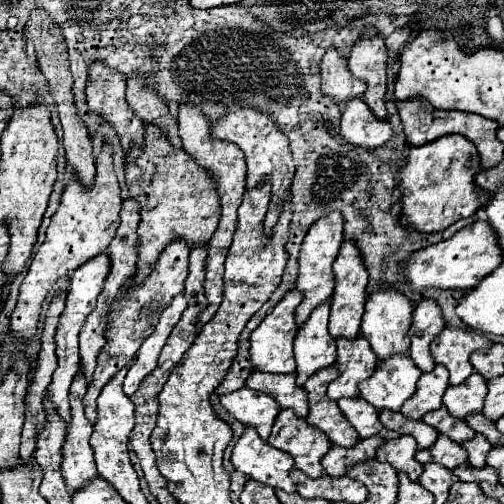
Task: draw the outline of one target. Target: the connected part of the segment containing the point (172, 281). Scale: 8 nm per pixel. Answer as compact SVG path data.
M173 241L159 255L153 273L143 281L143 285L131 285L129 293L125 297L119 297L113 303L113 311L111 311L111 319L109 319L111 323L109 323L109 329L107 329L107 345L101 349L101 353L97 357L93 383L89 385L87 395L83 397L85 417L89 419L91 425L95 425L95 421L97 421L95 399L99 397L105 383L109 383L111 377L121 367L131 363L131 359L133 359L135 351L141 347L143 339L155 329L161 311L171 303L171 299L175 295L179 295L183 291L183 283L185 283L185 277L187 277L187 261L189 261L189 247L185 245L185 241Z

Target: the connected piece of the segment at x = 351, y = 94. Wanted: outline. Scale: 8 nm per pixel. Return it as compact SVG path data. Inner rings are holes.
M329 49L321 61L321 91L331 97L337 105L345 105L351 99L361 99L365 93L365 83L351 77L347 59L335 49Z

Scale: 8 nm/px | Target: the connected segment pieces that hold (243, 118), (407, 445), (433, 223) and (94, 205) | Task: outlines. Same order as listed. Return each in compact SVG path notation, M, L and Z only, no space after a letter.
M231 107L231 111L213 125L211 135L221 141L233 143L243 151L245 161L247 161L247 191L257 189L259 185L269 181L271 203L269 203L269 211L265 215L263 227L265 227L265 233L271 235L273 227L277 225L279 215L283 211L283 203L285 203L285 197L287 197L287 191L289 191L289 185L291 185L293 173L295 173L295 165L291 159L287 137L273 123L273 119L269 119L269 115L259 113L257 109L249 109L249 107Z
M403 435L399 439L385 441L383 447L377 451L377 461L393 465L397 471L403 471L409 475L411 481L419 481L423 467L415 461L417 445L411 435Z
M445 135L421 147L411 147L405 165L401 167L401 215L407 225L419 233L437 233L455 221L473 215L489 203L487 191L477 191L473 177L479 171L479 155L475 145L463 135Z
M103 145L101 155L97 159L97 177L91 189L83 189L81 183L73 177L65 187L61 205L57 213L51 217L51 225L47 227L45 241L39 247L35 259L29 265L29 271L21 283L21 293L17 297L15 311L11 313L9 335L15 339L31 339L37 333L41 305L51 291L53 283L65 275L71 275L73 269L81 267L81 263L105 253L109 241L115 237L119 227L119 209L121 209L119 183L113 171L113 149L111 145Z

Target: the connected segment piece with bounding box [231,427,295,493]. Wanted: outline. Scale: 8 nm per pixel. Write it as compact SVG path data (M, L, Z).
M247 427L235 443L231 463L239 473L253 481L263 481L273 489L295 493L295 485L289 477L293 457L271 447L267 441L261 441L253 427Z

